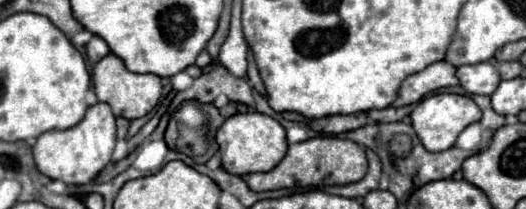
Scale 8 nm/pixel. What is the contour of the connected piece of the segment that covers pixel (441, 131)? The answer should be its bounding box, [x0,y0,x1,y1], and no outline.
[411,93,481,151]

